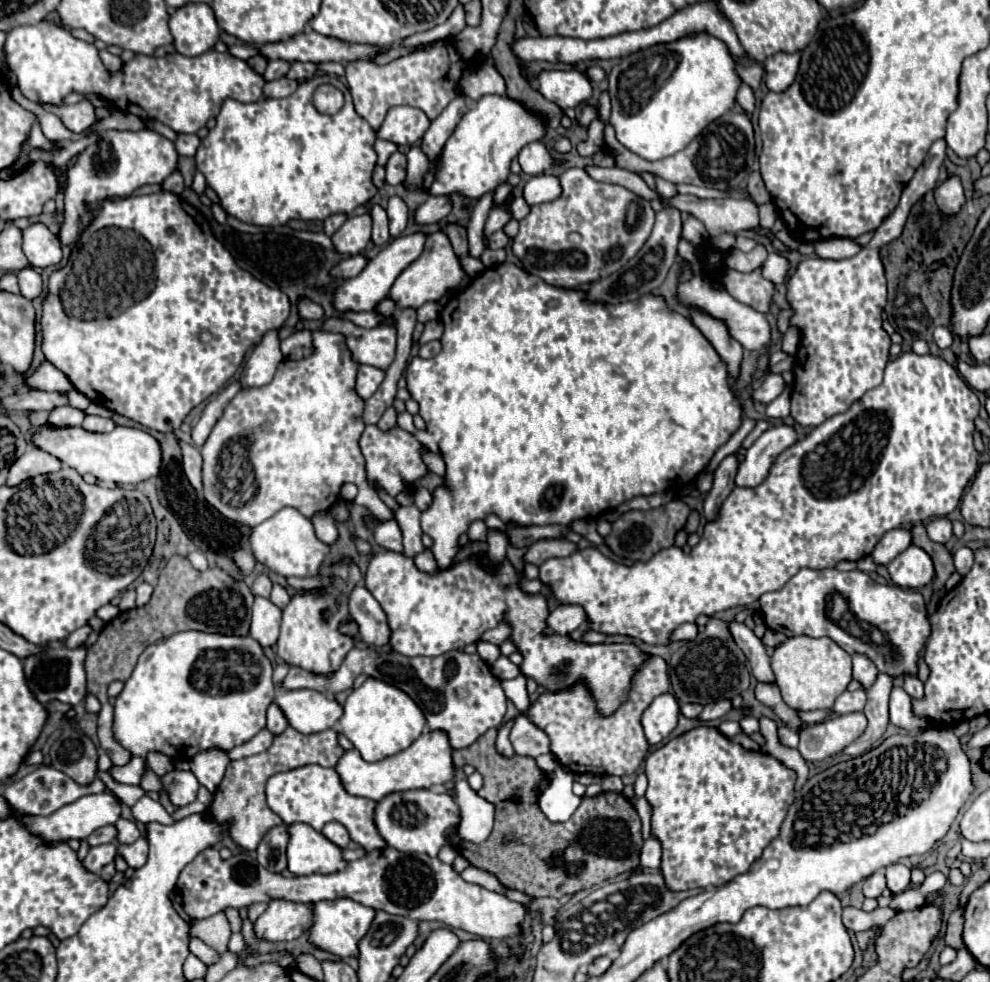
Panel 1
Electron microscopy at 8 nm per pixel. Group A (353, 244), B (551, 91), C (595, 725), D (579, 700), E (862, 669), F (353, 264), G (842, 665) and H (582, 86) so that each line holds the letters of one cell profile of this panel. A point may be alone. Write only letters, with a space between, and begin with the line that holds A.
A
B H
C D
E
F
G

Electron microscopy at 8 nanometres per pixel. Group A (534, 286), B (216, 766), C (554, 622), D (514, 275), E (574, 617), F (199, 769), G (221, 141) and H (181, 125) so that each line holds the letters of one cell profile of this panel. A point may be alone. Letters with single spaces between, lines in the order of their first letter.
A D
B F
C E
G
H

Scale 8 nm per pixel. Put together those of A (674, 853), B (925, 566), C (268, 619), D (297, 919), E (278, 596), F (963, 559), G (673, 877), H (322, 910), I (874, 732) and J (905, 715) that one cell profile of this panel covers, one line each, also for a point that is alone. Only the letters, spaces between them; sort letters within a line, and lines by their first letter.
A G
B
C
D
E
F
H
I
J

